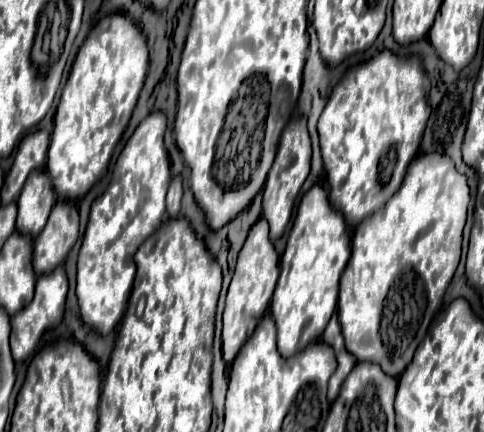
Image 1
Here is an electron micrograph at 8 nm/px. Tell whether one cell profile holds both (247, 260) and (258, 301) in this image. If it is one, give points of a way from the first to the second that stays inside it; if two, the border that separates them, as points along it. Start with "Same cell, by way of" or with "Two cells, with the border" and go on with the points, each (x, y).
Same cell, by way of (257, 290)

